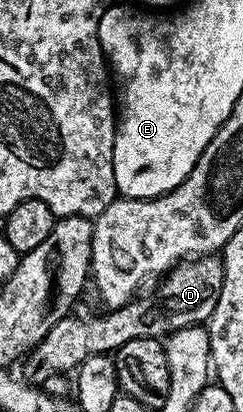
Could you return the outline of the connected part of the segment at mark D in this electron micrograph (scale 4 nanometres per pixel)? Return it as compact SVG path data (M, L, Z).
M217 255L195 256L175 264L158 282L158 289L151 296L139 295L123 308L109 309L105 313L107 316L82 317L71 314L56 322L56 326L52 326L52 330L48 330L48 334L44 334L42 341L31 348L25 357L25 379L35 386L42 386L45 380L52 379L57 372L73 373L84 362L84 358L101 352L117 353L120 346L136 338L156 340L170 336L181 328L205 325L212 310L216 310L216 298L220 298L224 270Z

